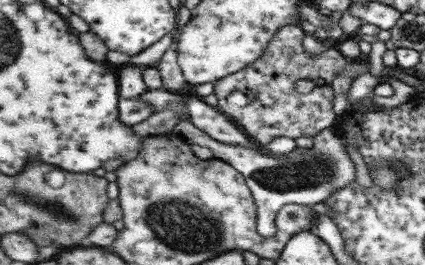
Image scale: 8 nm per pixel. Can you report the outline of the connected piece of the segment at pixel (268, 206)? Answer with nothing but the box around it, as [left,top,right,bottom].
[171,116,354,237]

